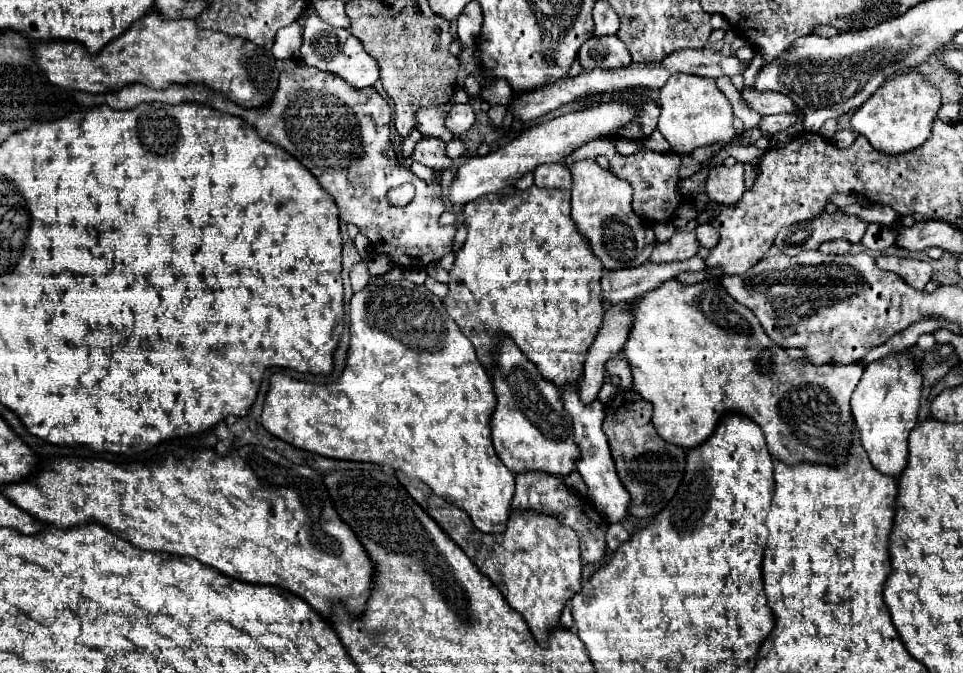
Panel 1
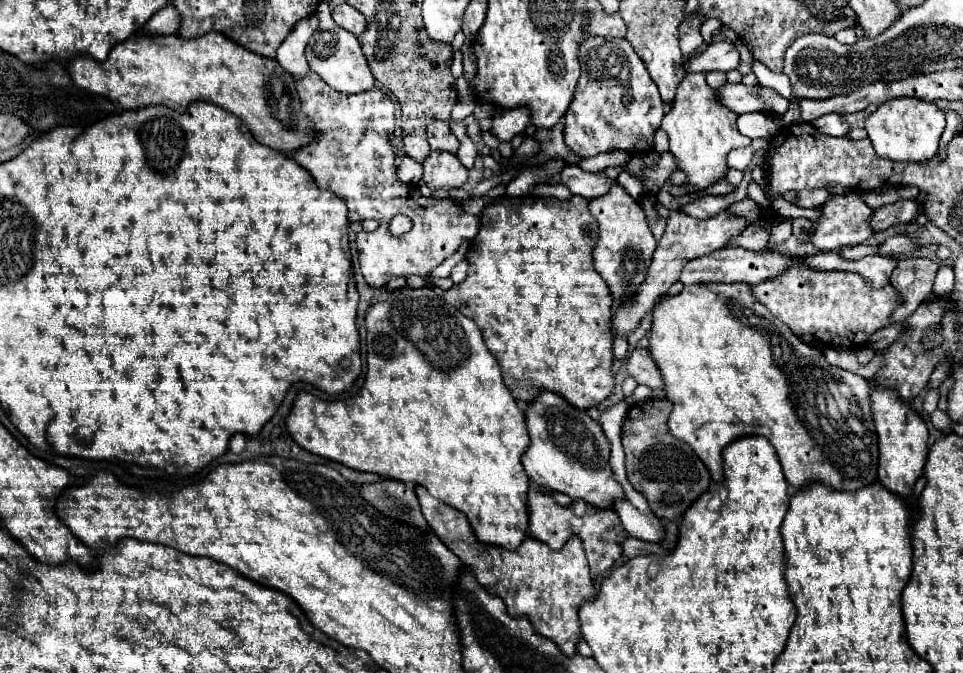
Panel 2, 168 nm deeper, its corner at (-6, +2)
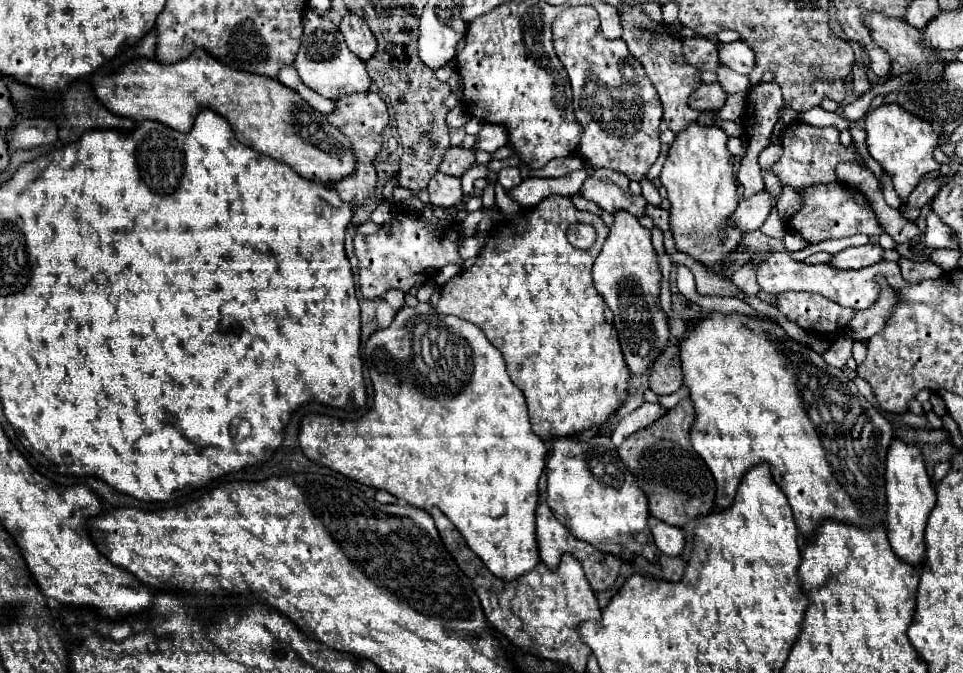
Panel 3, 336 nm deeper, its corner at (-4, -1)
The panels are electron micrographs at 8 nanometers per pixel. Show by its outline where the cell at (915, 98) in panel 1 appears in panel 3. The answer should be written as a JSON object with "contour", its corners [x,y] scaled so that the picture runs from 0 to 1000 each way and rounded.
{"contour":[[[925,153],[904,162],[898,171],[898,195],[904,233],[915,242],[919,257],[923,257],[927,278],[938,302],[963,257],[977,251],[977,242],[969,236],[975,204],[965,183],[958,183],[958,177],[950,177],[950,171],[942,171],[942,165],[938,165],[934,156]]]}

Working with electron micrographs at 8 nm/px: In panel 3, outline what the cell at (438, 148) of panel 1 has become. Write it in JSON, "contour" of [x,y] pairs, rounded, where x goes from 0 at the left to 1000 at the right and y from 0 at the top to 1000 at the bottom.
{"contour":[[[454,257],[448,272],[445,272],[445,290],[448,302],[456,308],[472,308],[481,299],[481,284],[479,284],[479,266],[468,266],[468,260]]]}

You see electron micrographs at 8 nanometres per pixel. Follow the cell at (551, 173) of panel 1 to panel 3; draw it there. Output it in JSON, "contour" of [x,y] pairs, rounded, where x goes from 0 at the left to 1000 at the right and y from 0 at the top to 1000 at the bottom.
{"contour":[[[620,251],[616,260],[612,260],[607,266],[603,290],[612,299],[618,299],[632,316],[653,314],[659,322],[670,319],[672,299],[666,290],[655,290],[653,266],[634,251]]]}

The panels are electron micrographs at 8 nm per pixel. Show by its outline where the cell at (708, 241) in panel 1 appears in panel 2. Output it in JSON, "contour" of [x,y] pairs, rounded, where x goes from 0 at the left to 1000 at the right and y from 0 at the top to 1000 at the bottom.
{"contour":[[[774,294],[772,300],[763,300],[763,303],[759,303],[759,309],[757,309],[755,315],[759,315],[759,318],[765,321],[765,324],[776,324],[778,333],[784,330],[784,327],[788,324],[788,318],[790,318],[786,300],[782,300],[780,294]]]}

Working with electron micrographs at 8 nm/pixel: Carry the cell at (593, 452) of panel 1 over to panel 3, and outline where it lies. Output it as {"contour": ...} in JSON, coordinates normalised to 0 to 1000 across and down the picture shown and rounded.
{"contour":[[[674,768],[674,783],[680,801],[680,810],[686,816],[686,822],[693,822],[695,828],[709,825],[711,816],[711,792],[705,783],[697,783],[680,768]]]}

